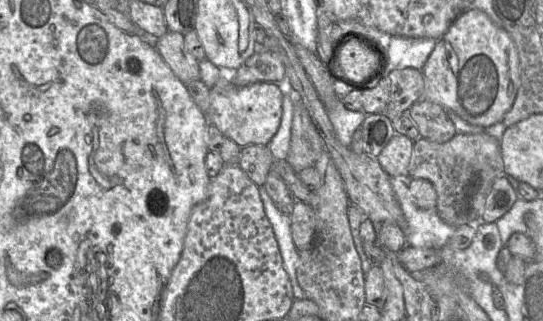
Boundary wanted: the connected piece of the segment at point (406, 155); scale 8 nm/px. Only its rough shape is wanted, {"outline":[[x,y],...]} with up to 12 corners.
{"outline":[[395,134],[376,157],[389,177],[408,177],[414,141]]}

